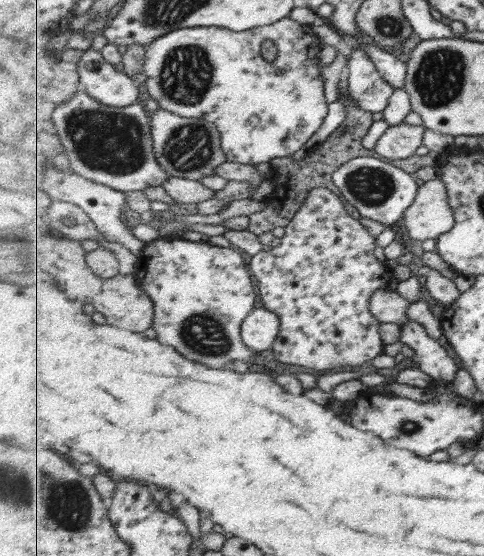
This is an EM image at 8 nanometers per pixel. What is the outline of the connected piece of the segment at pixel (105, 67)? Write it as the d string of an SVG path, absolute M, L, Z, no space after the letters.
M89 47L74 68L81 77L81 87L96 101L113 108L127 108L140 102L135 78L125 71L118 71L101 50Z

